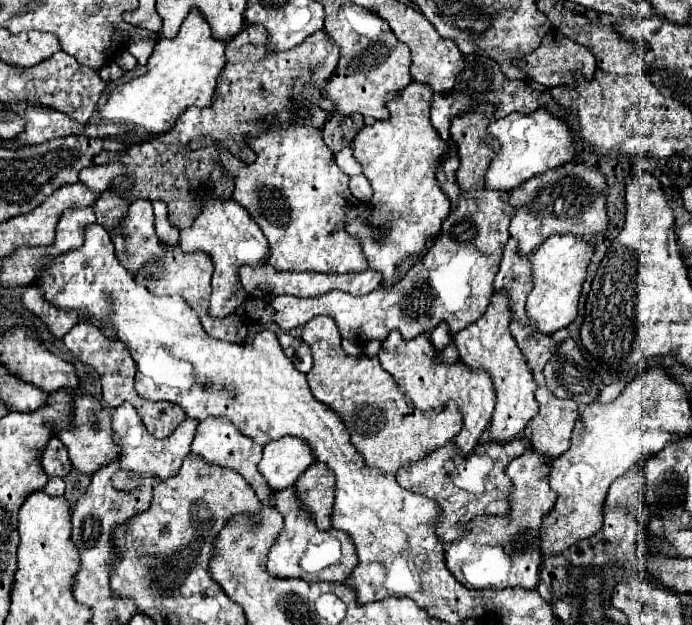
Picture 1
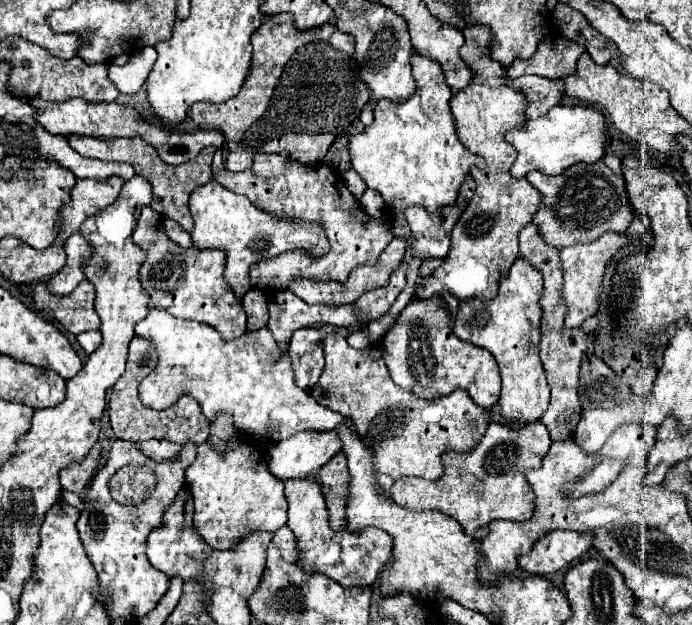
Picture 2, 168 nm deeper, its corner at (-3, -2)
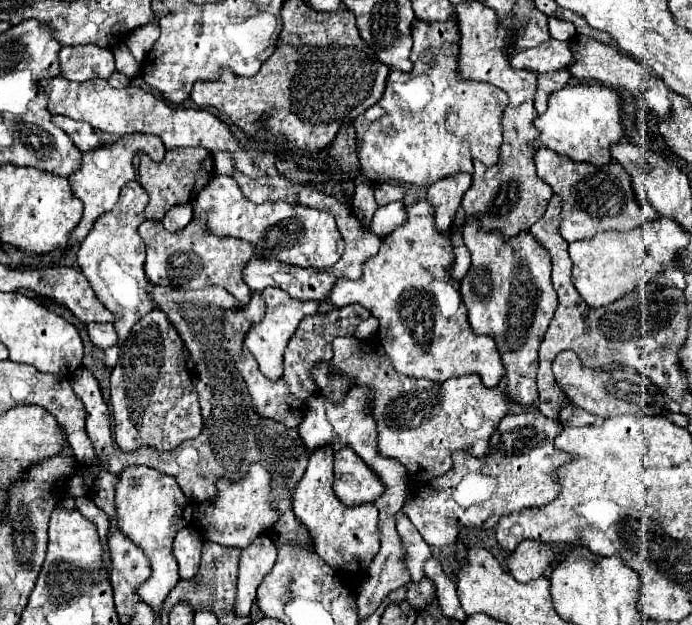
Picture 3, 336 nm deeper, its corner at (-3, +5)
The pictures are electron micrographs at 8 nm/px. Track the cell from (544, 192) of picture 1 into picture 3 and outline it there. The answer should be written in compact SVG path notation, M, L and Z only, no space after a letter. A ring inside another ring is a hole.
M543 147L535 153L535 167L537 175L551 185L553 193L557 193L563 201L559 233L565 241L589 239L601 231L629 231L657 217L651 205L641 201L637 191L629 185L629 175L619 163L609 163L603 167L575 163Z

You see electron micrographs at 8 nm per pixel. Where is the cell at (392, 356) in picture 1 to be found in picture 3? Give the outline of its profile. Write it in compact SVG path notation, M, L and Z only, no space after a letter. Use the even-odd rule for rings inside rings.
M427 201L409 207L407 219L383 237L379 253L365 261L361 279L337 281L327 299L335 307L359 303L379 319L379 341L399 375L445 383L449 377L475 373L485 387L497 387L505 369L495 341L489 335L475 335L471 331L465 305L459 305L455 315L443 317L431 295L435 279L449 279L449 267L453 263L451 233L435 231L433 209ZM427 317L433 317L433 321L427 321Z

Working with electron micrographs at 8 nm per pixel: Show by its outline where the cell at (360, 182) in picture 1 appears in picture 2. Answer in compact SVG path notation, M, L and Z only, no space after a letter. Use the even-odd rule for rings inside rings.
M367 190L367 192L361 196L359 204L361 204L361 208L365 208L365 212L367 212L369 216L381 216L385 202L383 202L383 196L381 196L379 192Z

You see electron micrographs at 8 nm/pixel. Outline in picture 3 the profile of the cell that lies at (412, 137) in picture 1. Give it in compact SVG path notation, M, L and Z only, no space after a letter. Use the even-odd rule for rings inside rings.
M453 19L445 21L445 23L425 23L425 21L417 21L413 25L413 49L411 49L411 61L413 61L413 69L411 73L401 73L401 71L391 71L387 77L387 85L383 91L383 97L379 101L379 107L385 109L385 115L377 121L373 121L367 131L363 133L363 139L359 143L359 161L361 161L361 173L367 181L371 183L385 183L385 181L397 181L397 183L405 183L405 185L431 185L439 179L449 177L451 173L471 173L471 159L479 159L485 165L493 165L497 163L497 149L503 141L501 137L501 115L503 109L507 107L507 93L489 85L489 83L477 83L477 81L465 81L457 75L457 55L459 55L459 27Z

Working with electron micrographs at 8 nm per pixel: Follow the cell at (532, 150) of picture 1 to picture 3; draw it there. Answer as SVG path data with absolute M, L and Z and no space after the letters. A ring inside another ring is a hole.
M603 85L565 87L549 97L547 111L543 115L537 115L535 127L541 131L539 137L531 141L535 149L547 147L557 155L569 157L573 161L605 165L611 161L609 147L623 135L619 95Z

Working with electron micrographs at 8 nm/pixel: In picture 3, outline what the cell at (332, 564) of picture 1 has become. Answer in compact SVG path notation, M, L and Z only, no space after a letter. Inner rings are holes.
M317 449L309 455L309 465L293 493L293 513L309 529L317 555L337 571L365 575L369 563L379 553L379 517L375 505L345 507L333 495L333 449Z

